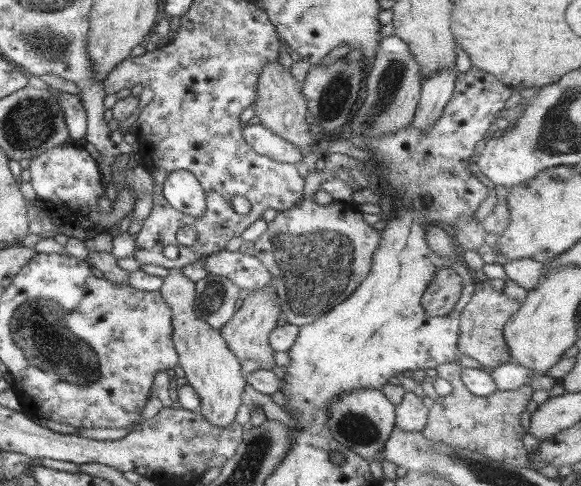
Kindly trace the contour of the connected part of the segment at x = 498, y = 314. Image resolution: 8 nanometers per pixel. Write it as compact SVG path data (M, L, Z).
M477 281L475 294L460 316L458 348L461 354L477 359L485 367L496 368L512 361L507 341L503 335L503 328L507 321L520 309L518 302L508 295L497 292L490 285L490 281Z

